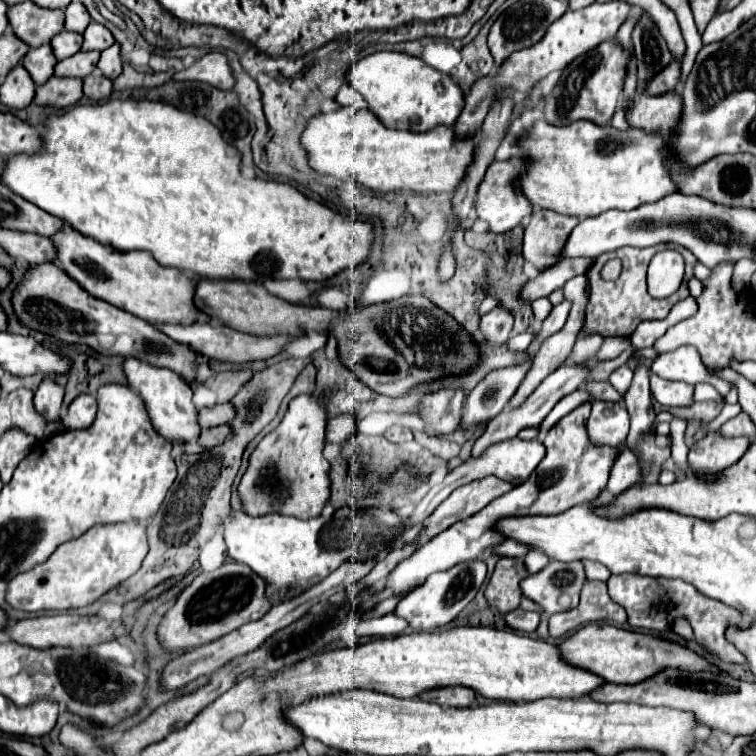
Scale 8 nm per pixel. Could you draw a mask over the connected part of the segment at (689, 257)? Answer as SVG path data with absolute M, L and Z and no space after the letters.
M677 246L675 250L681 250L681 254L683 254L683 258L685 258L685 280L687 280L687 278L693 278L693 268L695 268L695 264L697 264L697 258L695 258L689 250L683 250L683 246Z

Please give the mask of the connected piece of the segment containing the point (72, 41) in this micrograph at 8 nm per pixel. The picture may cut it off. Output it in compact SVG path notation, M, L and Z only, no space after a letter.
M61 30L61 32L51 40L51 46L53 46L53 52L55 52L57 60L63 60L63 58L69 58L71 54L79 52L79 50L81 50L81 42L83 42L83 36L81 36L81 34Z

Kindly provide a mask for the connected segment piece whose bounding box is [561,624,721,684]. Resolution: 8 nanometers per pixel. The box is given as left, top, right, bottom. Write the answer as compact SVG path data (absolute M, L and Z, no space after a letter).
M587 624L581 630L577 630L573 636L569 636L561 644L563 658L567 662L575 662L577 666L583 666L601 678L605 678L611 684L635 684L643 682L645 678L653 678L659 674L659 670L667 666L675 666L679 670L695 670L695 672L721 672L717 666L709 664L703 654L697 654L695 650L687 648L685 644L671 642L665 636L653 636L633 630L623 630L611 624Z

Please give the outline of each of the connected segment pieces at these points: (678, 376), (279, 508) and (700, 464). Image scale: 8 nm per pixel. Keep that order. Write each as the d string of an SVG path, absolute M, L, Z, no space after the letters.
M683 346L673 352L665 352L665 354L657 356L651 370L665 380L681 380L687 384L709 382L715 386L715 390L721 396L725 396L729 392L729 382L719 380L719 378L711 378L707 368L701 362L697 350L691 346Z
M329 390L301 394L289 402L281 424L269 432L249 456L249 468L243 474L237 492L243 510L249 516L283 514L295 518L315 518L331 496L329 462L323 458L327 408L323 406Z
M709 432L689 450L689 468L695 476L707 476L735 464L749 448L747 438L723 438Z

